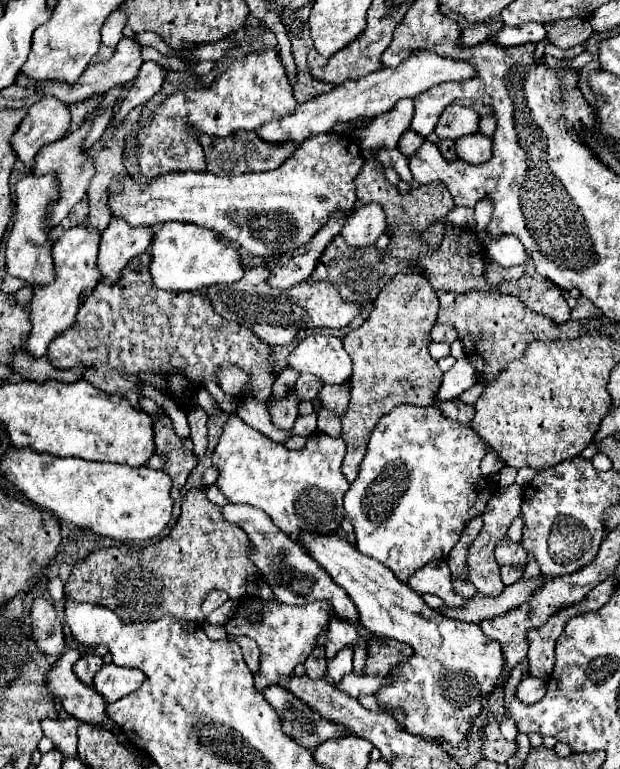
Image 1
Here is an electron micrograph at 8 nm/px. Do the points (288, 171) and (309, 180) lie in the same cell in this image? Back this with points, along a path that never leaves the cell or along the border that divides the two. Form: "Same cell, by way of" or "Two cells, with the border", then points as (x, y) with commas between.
Same cell, by way of (298, 180)

